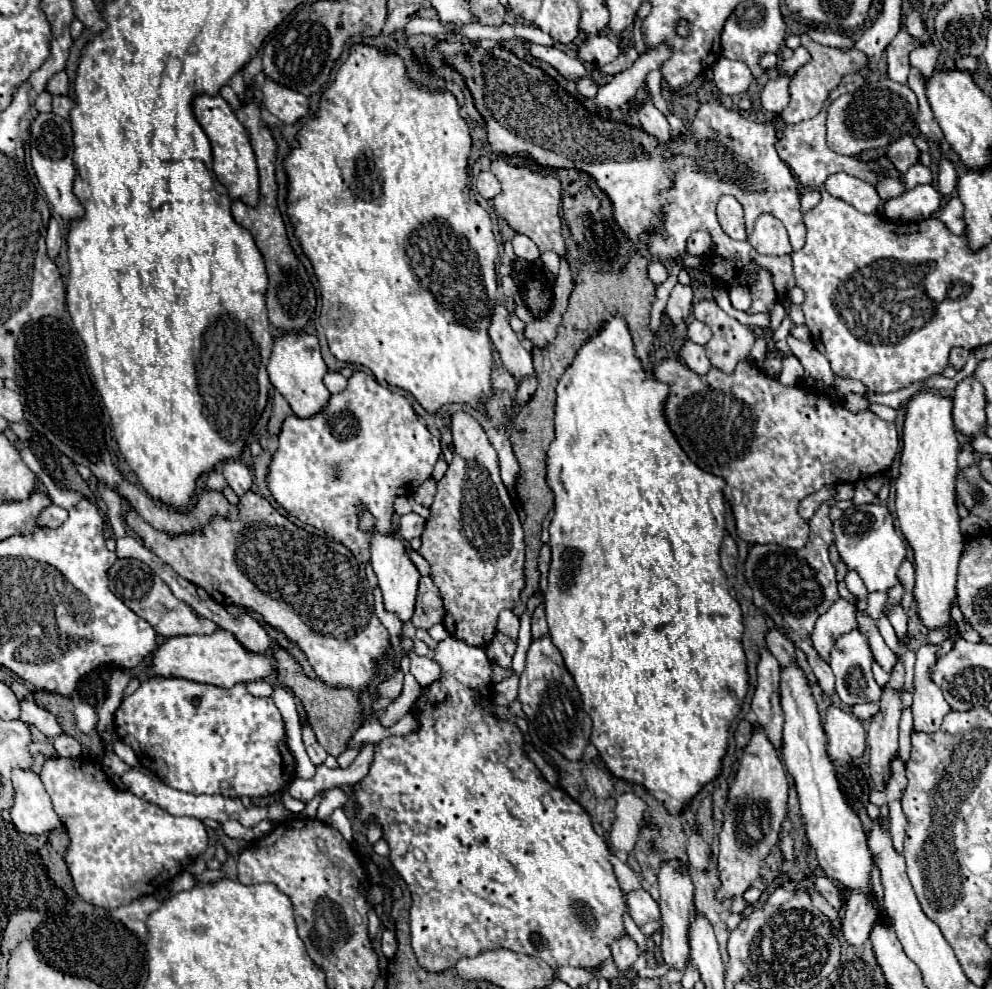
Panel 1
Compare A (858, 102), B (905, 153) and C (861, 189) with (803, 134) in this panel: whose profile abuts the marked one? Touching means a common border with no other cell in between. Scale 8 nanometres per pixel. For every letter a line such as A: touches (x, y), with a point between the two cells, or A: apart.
A: touches (825, 123)
B: touches (892, 164)
C: touches (848, 175)

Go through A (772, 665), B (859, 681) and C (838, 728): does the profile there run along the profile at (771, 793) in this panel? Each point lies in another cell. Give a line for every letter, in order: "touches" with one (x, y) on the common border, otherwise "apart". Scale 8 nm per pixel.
A: touches (766, 736)
B: apart
C: apart

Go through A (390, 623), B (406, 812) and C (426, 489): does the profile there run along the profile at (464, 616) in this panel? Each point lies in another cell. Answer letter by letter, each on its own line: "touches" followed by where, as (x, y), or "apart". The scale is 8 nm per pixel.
A: apart
B: touches (467, 642)
C: touches (434, 495)

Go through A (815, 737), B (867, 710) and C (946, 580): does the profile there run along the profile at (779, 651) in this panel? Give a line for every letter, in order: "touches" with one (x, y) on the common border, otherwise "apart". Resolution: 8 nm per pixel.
A: touches (787, 665)
B: apart
C: apart

